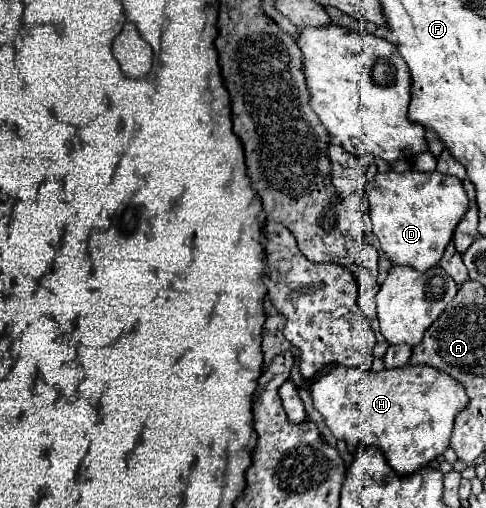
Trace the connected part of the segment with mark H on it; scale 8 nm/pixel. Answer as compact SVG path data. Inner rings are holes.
M407 364L393 370L385 368L381 372L335 366L329 374L321 376L313 384L311 396L315 410L325 418L325 424L335 434L335 438L347 442L349 452L355 454L365 446L375 446L385 454L389 466L401 476L425 468L431 460L435 460L449 448L455 416L469 404L465 388L455 378L425 364L421 366Z

